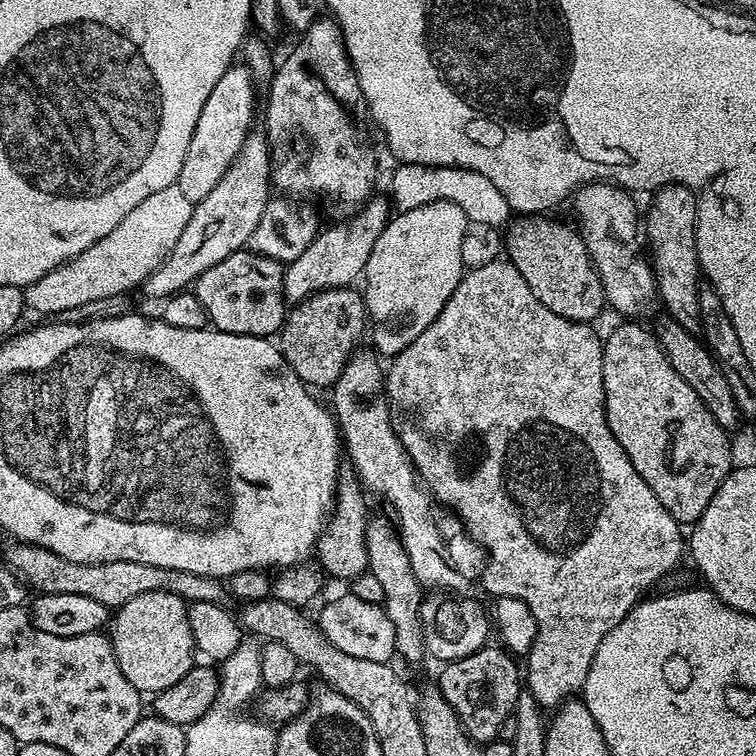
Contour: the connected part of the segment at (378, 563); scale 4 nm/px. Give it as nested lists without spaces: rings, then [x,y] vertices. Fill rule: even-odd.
[[[369,519],[366,526],[366,554],[368,555],[368,571],[378,578],[384,591],[384,613],[394,622],[394,642],[396,656],[408,664],[416,664],[425,659],[424,635],[420,621],[420,604],[425,598],[422,586],[410,566],[410,558],[400,541],[400,533],[391,523],[384,520]]]

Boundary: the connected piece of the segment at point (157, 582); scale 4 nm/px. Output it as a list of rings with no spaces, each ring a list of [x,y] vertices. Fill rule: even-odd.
[[[12,542],[2,556],[21,581],[24,580],[37,593],[43,594],[83,594],[86,598],[94,598],[102,602],[109,610],[121,608],[130,598],[138,598],[138,594],[151,592],[169,592],[178,594],[185,602],[214,602],[221,603],[226,596],[226,588],[215,576],[190,574],[186,570],[170,570],[166,566],[150,566],[146,562],[98,562],[97,564],[79,564],[70,562],[58,554],[37,544]]]

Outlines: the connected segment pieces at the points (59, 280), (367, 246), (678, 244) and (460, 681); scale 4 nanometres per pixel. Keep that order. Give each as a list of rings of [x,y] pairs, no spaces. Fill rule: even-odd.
[[[177,183],[150,194],[139,206],[134,206],[106,238],[94,242],[82,254],[68,263],[50,270],[38,282],[24,289],[24,302],[36,312],[55,314],[70,310],[74,306],[86,306],[86,302],[98,302],[98,298],[110,298],[114,294],[131,293],[131,288],[139,289],[144,281],[174,250],[175,243],[182,235],[190,220],[193,203],[186,200]]]
[[[379,194],[373,195],[360,211],[347,217],[343,222],[334,222],[330,228],[321,231],[284,269],[284,299],[288,302],[299,302],[307,296],[313,296],[327,288],[347,288],[359,281],[364,275],[364,267],[378,236],[390,219],[390,204]]]
[[[666,184],[662,188],[655,189],[652,198],[652,205],[648,208],[648,221],[645,224],[643,221],[642,232],[643,235],[644,232],[648,235],[646,248],[650,253],[652,272],[656,275],[656,291],[659,301],[662,303],[663,311],[673,320],[677,320],[686,331],[693,334],[699,333],[702,328],[699,293],[702,281],[700,281],[701,257],[698,255],[698,201],[695,191],[681,184]]]
[[[492,647],[479,648],[466,658],[445,663],[438,681],[446,702],[450,702],[454,714],[458,714],[464,733],[480,746],[496,739],[498,726],[515,713],[516,699],[522,691],[522,672],[516,669],[517,661],[503,647]]]

